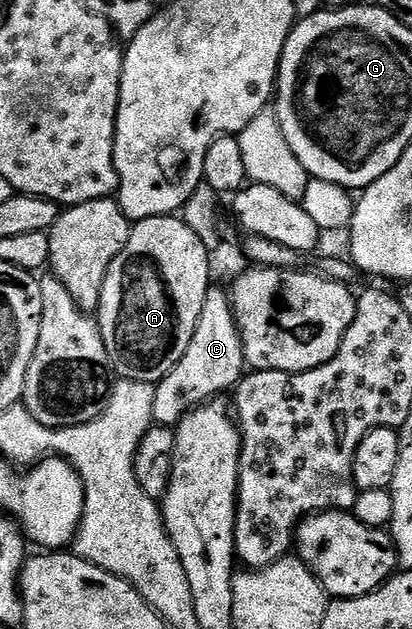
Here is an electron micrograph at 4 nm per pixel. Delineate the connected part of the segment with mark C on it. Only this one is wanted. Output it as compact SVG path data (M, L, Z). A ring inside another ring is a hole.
M212 288L207 291L197 328L177 364L164 378L154 383L153 416L160 426L176 427L187 413L204 402L210 402L222 390L230 391L238 386L245 373L247 357L243 351L243 341L239 325L235 319L235 309L231 307L231 295L226 289Z

